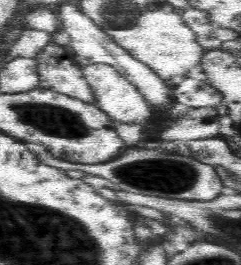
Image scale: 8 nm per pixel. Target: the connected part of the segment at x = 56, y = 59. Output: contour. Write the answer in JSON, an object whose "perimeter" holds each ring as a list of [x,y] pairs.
{"perimeter":[[[50,44],[36,54],[39,86],[94,103],[95,96],[82,69],[72,62],[70,54],[60,45]]]}

